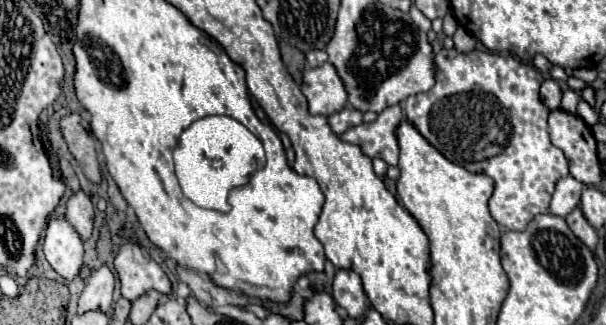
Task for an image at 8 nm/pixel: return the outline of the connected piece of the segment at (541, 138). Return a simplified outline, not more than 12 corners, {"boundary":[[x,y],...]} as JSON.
{"boundary":[[442,48],[406,118],[488,174],[492,218],[548,214],[568,162],[548,140],[542,74]]}

